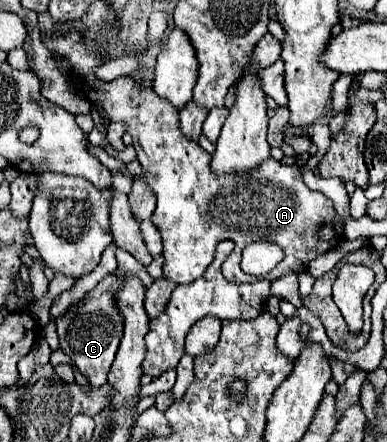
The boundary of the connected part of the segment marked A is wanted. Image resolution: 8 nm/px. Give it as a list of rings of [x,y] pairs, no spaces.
[[[74,29],[68,31],[64,37],[52,37],[52,39],[44,37],[44,45],[50,51],[56,51],[64,59],[68,59],[76,77],[84,79],[84,83],[86,83],[86,97],[94,105],[98,105],[98,107],[102,105],[102,109],[106,111],[110,121],[126,121],[126,129],[134,139],[132,145],[138,153],[138,161],[144,171],[142,179],[148,183],[148,187],[156,193],[156,199],[158,199],[156,211],[152,213],[152,223],[158,227],[158,231],[162,235],[162,243],[164,243],[162,255],[164,255],[164,277],[166,279],[174,281],[176,285],[192,283],[212,263],[214,249],[224,239],[232,239],[236,245],[250,245],[252,241],[272,241],[272,243],[280,245],[284,249],[284,253],[296,249],[302,253],[302,263],[306,267],[320,253],[326,253],[336,243],[340,243],[340,233],[336,231],[334,221],[342,223],[342,219],[336,215],[332,201],[326,195],[322,195],[318,191],[310,191],[304,185],[298,165],[282,165],[274,159],[268,159],[268,161],[264,161],[264,165],[260,169],[254,169],[252,173],[242,173],[240,177],[216,177],[210,171],[212,157],[198,143],[188,141],[180,133],[178,109],[172,109],[172,105],[168,105],[168,101],[160,101],[160,97],[156,97],[152,93],[152,87],[144,87],[144,85],[138,87],[128,77],[118,77],[110,83],[104,83],[104,81],[98,81],[94,75],[86,75],[86,73],[92,73],[92,69],[98,67],[102,61],[94,51],[84,47],[82,35]]]

